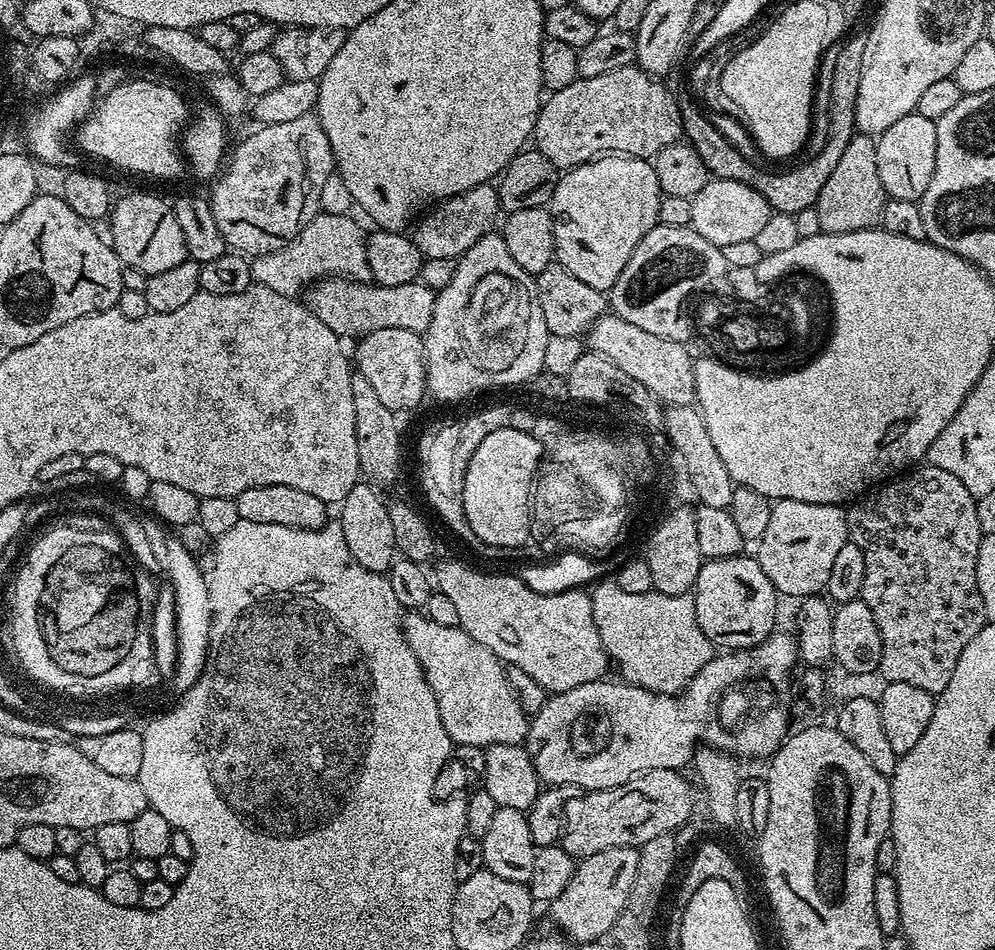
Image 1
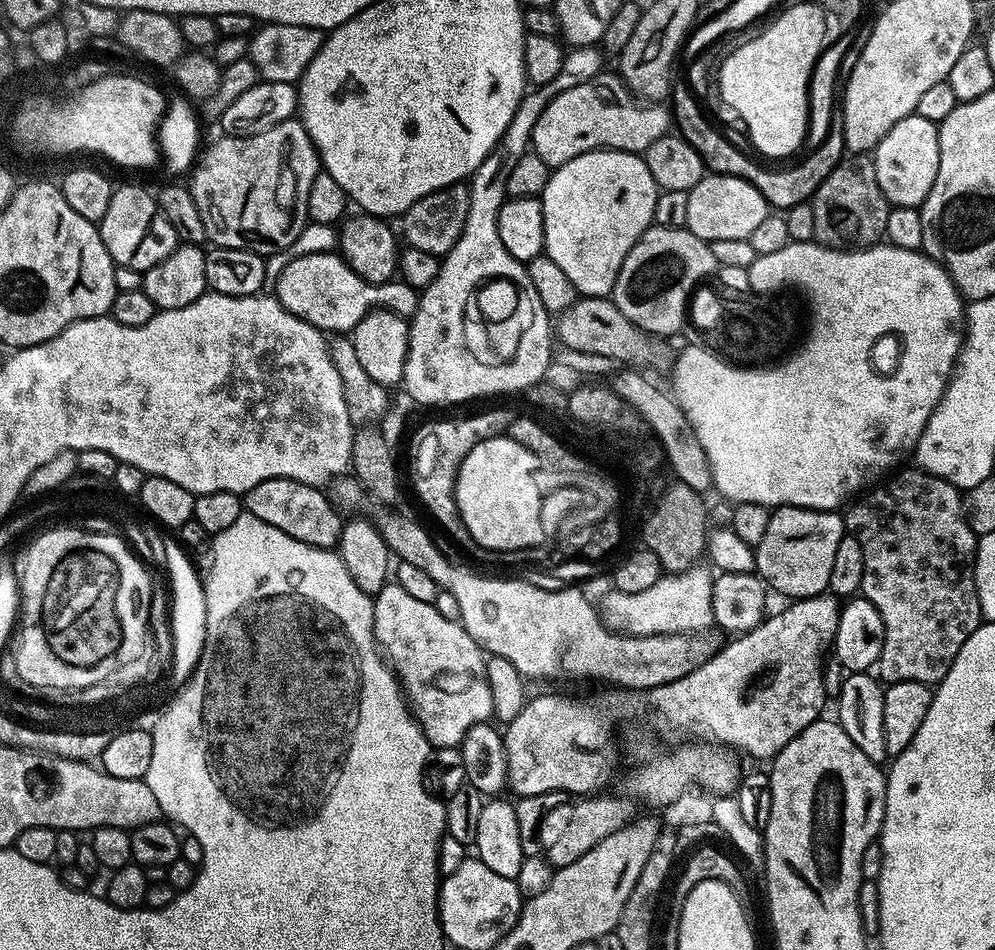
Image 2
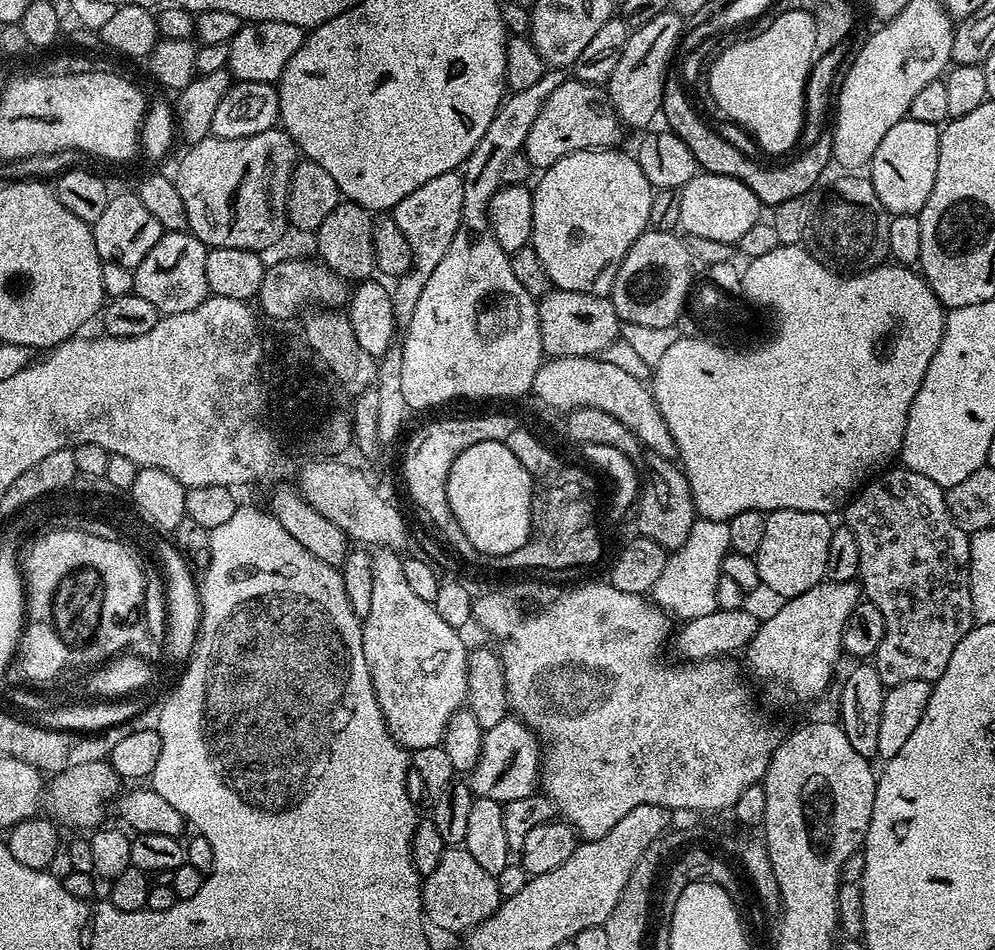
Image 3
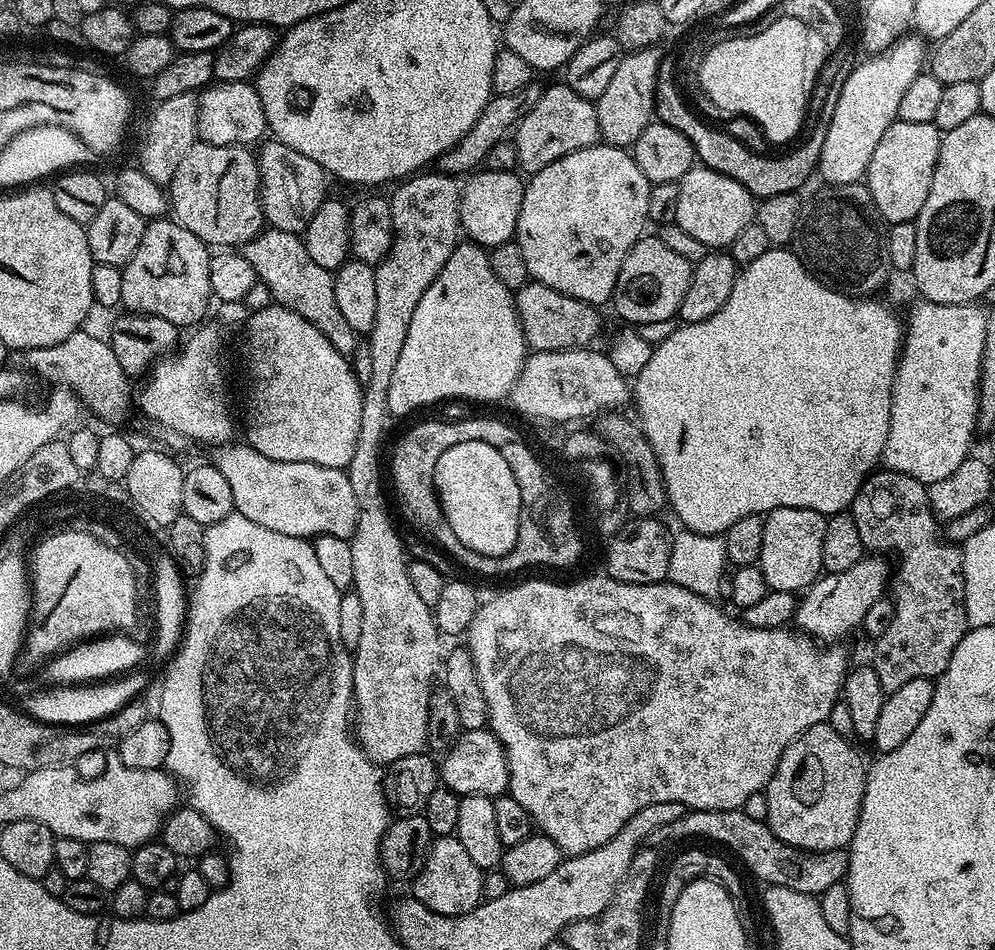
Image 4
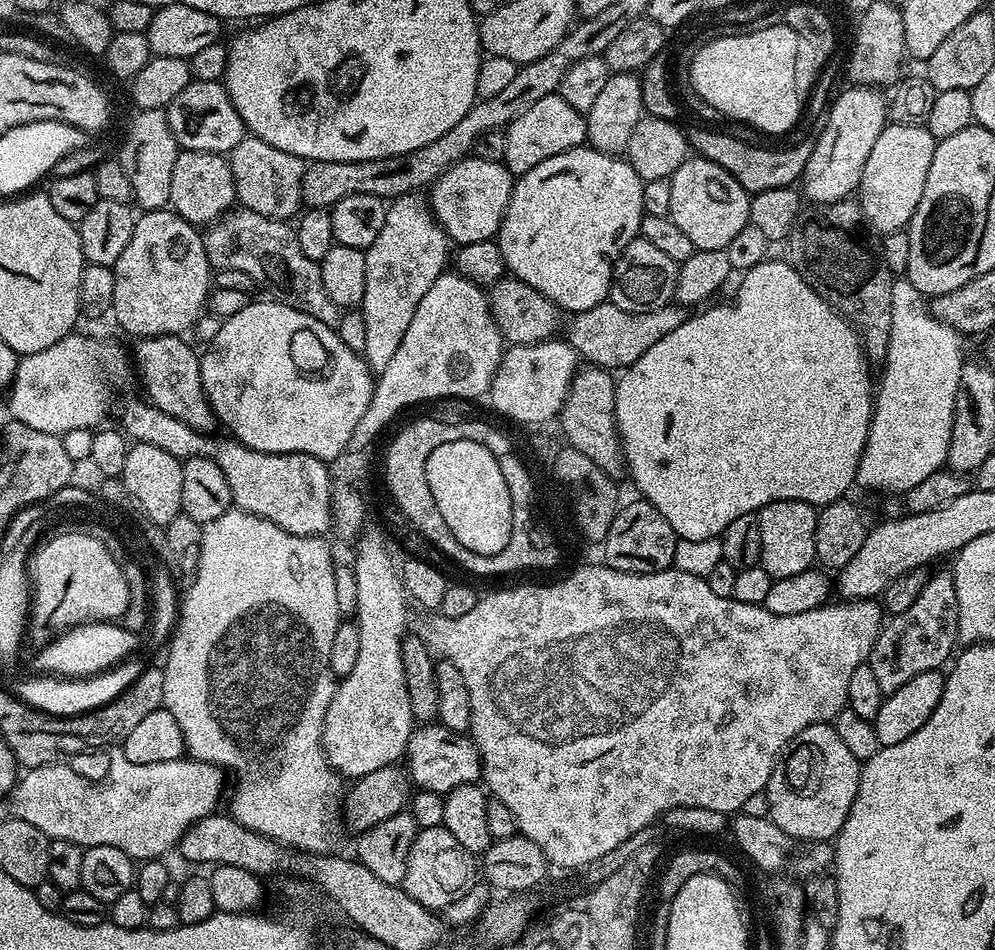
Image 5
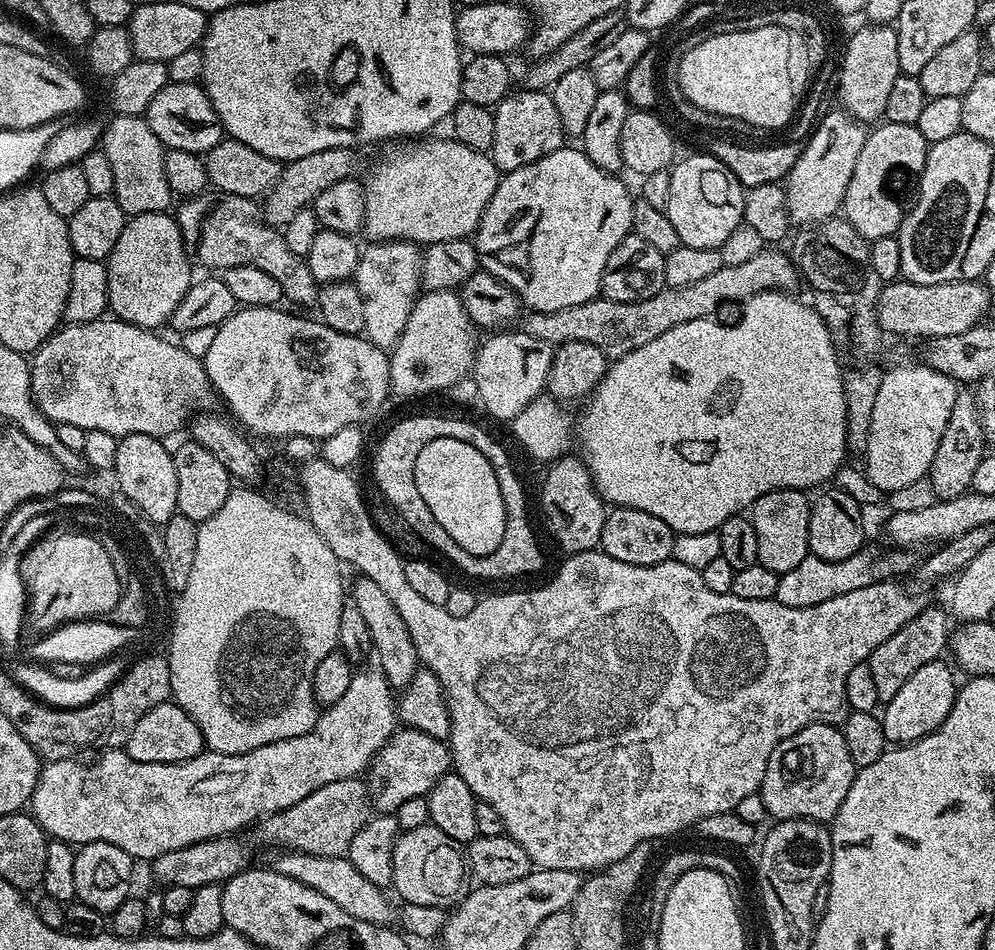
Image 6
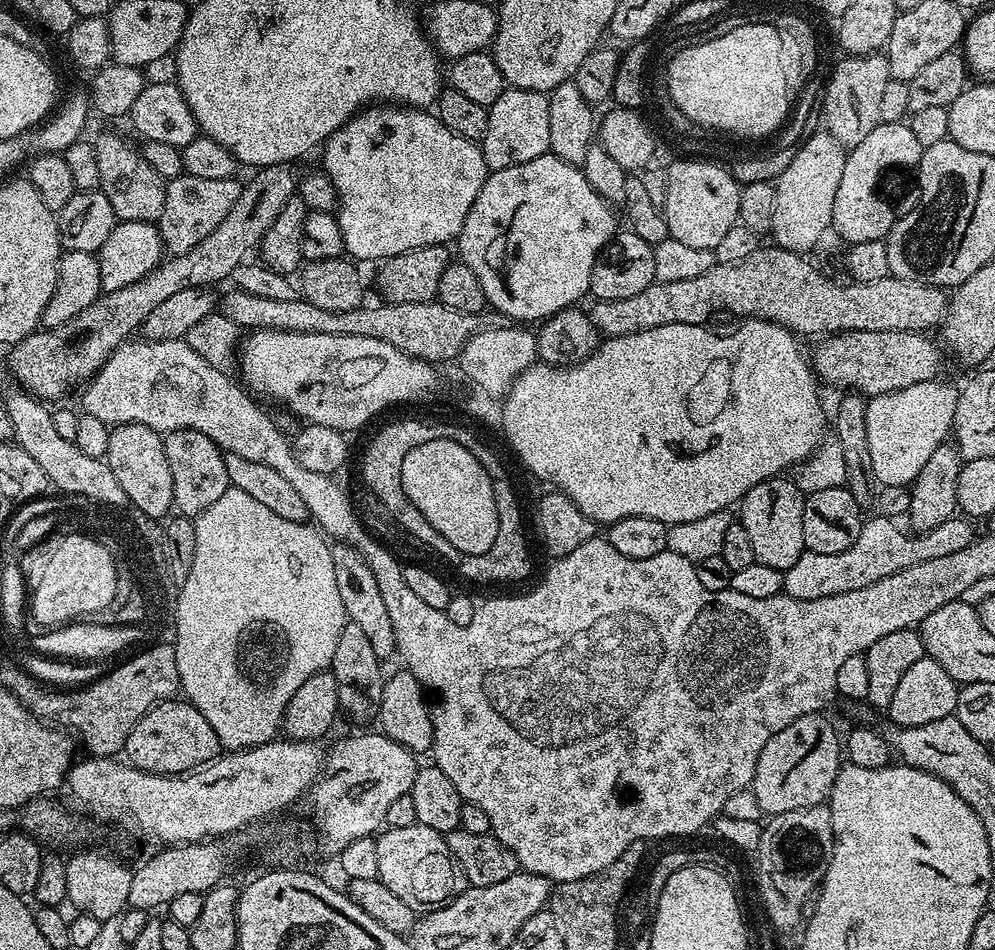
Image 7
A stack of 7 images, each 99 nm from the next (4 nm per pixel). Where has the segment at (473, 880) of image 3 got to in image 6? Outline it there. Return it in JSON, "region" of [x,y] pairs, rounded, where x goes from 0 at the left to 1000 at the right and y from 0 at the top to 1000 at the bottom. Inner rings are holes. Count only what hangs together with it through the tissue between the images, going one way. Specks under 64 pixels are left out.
{"region":[[[432,865],[428,869],[420,869],[420,874],[403,876],[398,884],[394,900],[394,929],[393,934],[403,943],[406,952],[420,954],[440,954],[447,958],[453,957],[467,942],[466,922],[468,923],[468,901],[463,889],[457,888],[444,874],[440,874]]]}

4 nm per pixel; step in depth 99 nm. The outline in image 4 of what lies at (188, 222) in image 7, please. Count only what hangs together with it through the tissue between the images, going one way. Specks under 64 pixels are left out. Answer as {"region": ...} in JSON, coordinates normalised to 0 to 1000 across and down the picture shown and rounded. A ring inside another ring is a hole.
{"region":[[[266,239],[250,257],[244,258],[243,266],[256,287],[256,294],[270,303],[270,309],[276,319],[282,324],[295,326],[295,331],[320,343],[320,347],[324,347],[324,352],[332,356],[332,364],[336,364],[336,368],[349,376],[357,372],[360,352],[352,343],[348,343],[348,335],[344,335],[344,326],[340,326],[340,317],[336,314],[335,287],[319,280],[312,273],[312,267],[308,267],[306,254],[298,245]]]}

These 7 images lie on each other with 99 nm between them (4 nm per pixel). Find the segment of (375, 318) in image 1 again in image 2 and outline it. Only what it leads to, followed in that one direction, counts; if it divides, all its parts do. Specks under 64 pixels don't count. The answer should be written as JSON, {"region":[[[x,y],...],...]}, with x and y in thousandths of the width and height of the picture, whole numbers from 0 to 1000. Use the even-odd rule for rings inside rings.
{"region":[[[338,265],[296,269],[290,273],[276,292],[275,311],[287,326],[312,339],[328,352],[348,352],[376,324],[387,324],[404,334],[412,335],[419,326],[421,306],[403,294],[372,299],[351,282]]]}

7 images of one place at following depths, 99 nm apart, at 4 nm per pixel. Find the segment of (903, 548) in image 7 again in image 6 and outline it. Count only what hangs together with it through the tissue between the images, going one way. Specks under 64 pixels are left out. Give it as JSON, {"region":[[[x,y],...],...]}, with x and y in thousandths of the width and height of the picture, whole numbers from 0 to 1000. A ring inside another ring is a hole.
{"region":[[[869,575],[849,589],[827,589],[813,583],[798,596],[798,600],[783,603],[784,612],[779,632],[786,638],[809,640],[822,638],[822,634],[834,634],[834,629],[843,629],[845,625],[854,625],[854,621],[866,621],[870,617],[888,608],[905,608],[905,605],[916,603],[917,597],[923,592],[922,582],[917,579],[892,579],[885,587],[875,575]]]}

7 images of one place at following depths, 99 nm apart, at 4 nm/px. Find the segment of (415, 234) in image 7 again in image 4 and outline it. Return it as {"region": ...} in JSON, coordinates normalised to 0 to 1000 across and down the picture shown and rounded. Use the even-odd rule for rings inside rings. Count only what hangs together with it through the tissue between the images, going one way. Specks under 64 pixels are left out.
{"region":[[[482,179],[465,191],[462,204],[462,238],[471,254],[481,257],[487,263],[495,263],[518,249],[521,225],[525,225],[528,196],[528,191],[522,187],[524,188],[519,181]]]}

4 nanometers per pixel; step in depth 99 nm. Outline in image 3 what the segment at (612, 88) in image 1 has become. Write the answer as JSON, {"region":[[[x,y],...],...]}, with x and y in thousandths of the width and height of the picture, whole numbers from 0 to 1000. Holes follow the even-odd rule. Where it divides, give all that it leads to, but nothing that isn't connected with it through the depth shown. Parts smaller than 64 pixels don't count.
{"region":[[[571,82],[553,99],[553,103],[549,103],[541,124],[537,124],[537,133],[533,133],[533,141],[529,141],[525,160],[536,178],[546,179],[561,171],[561,166],[578,160],[614,157],[623,143],[623,131],[624,123],[619,121],[610,96],[604,89]]]}

